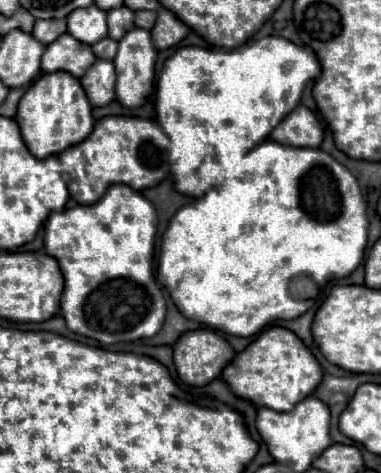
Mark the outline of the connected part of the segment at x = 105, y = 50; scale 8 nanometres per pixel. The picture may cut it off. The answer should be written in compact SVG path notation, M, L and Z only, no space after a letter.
M103 38L97 44L93 44L91 48L97 54L97 58L109 58L109 60L113 60L113 54L117 54L117 42L111 40L111 38Z

